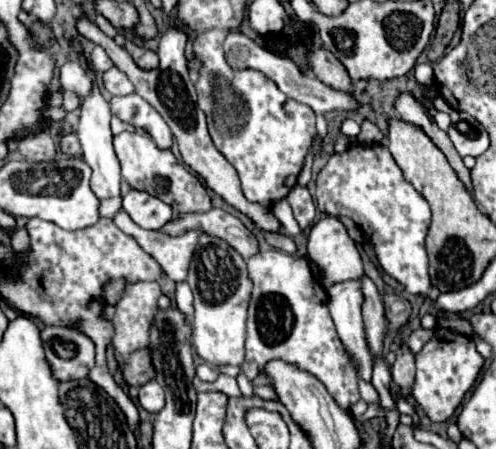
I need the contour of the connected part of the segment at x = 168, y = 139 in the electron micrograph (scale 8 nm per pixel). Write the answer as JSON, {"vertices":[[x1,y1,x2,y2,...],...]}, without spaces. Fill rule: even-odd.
{"vertices":[[139,94,113,96,111,98,111,112,131,126,143,128,155,140,157,148,171,150,173,134,169,130,169,126,159,116,159,112,153,106,149,106]]}

